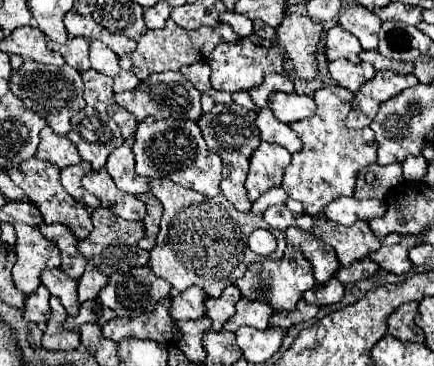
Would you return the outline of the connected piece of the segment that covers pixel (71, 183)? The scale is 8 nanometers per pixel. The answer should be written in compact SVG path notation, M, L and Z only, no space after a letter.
M79 163L79 165L65 167L65 169L61 169L61 183L69 191L71 197L75 197L77 201L85 203L89 209L95 209L95 207L101 205L101 201L95 195L91 195L87 189L83 189L83 185L81 185L81 177L87 171L91 171L89 163Z

